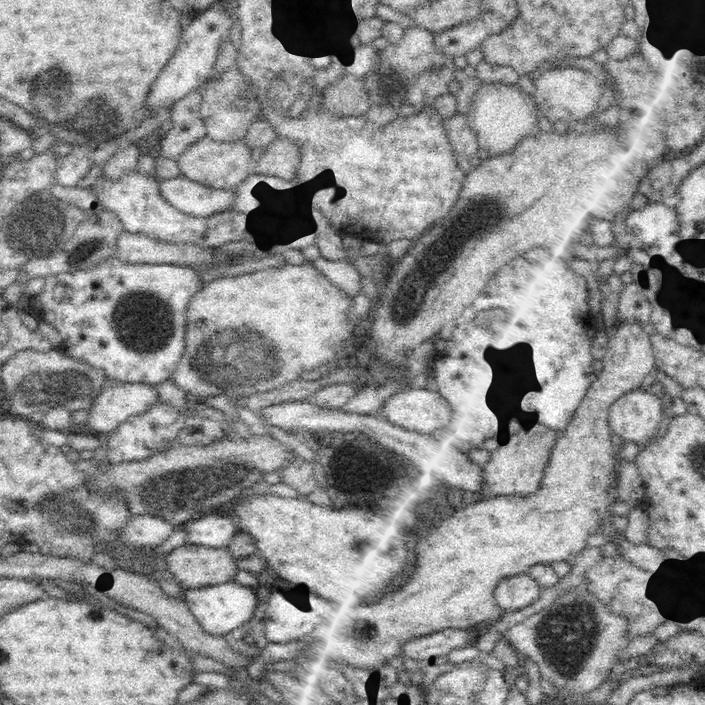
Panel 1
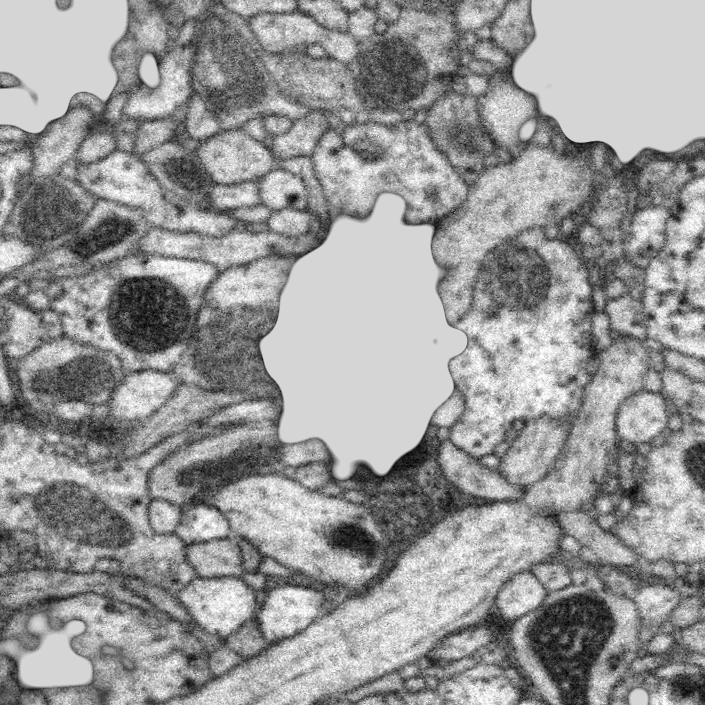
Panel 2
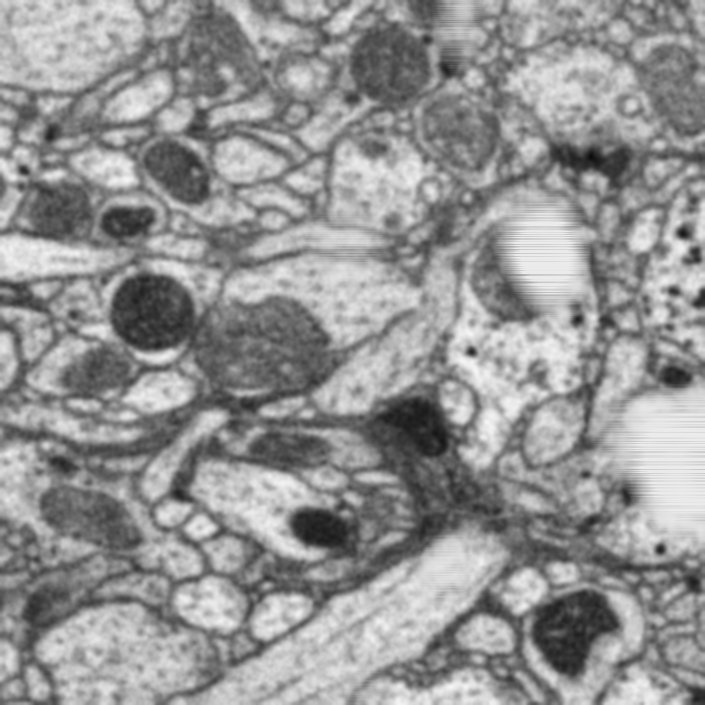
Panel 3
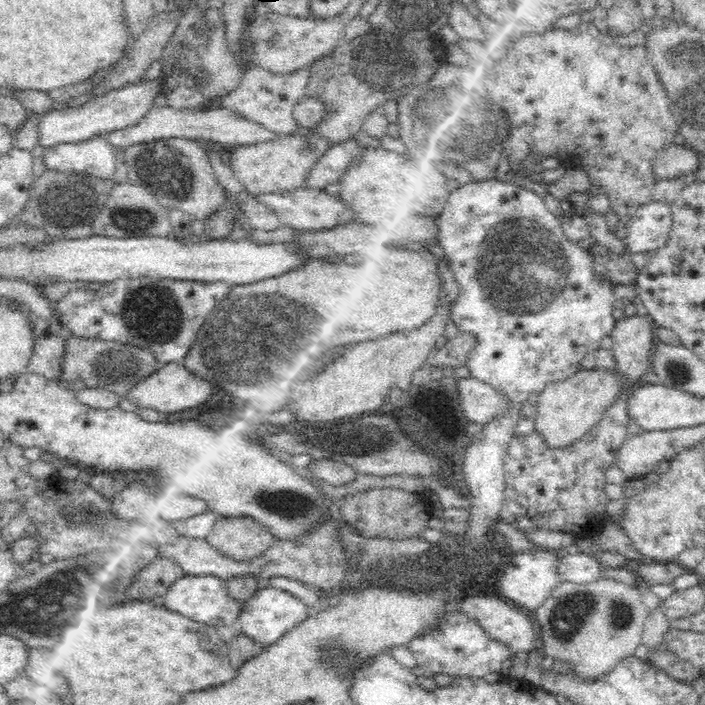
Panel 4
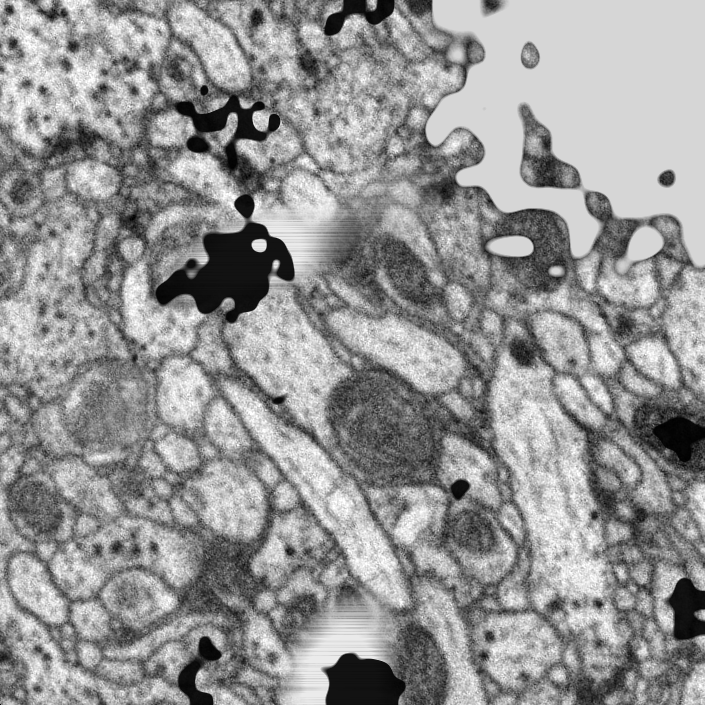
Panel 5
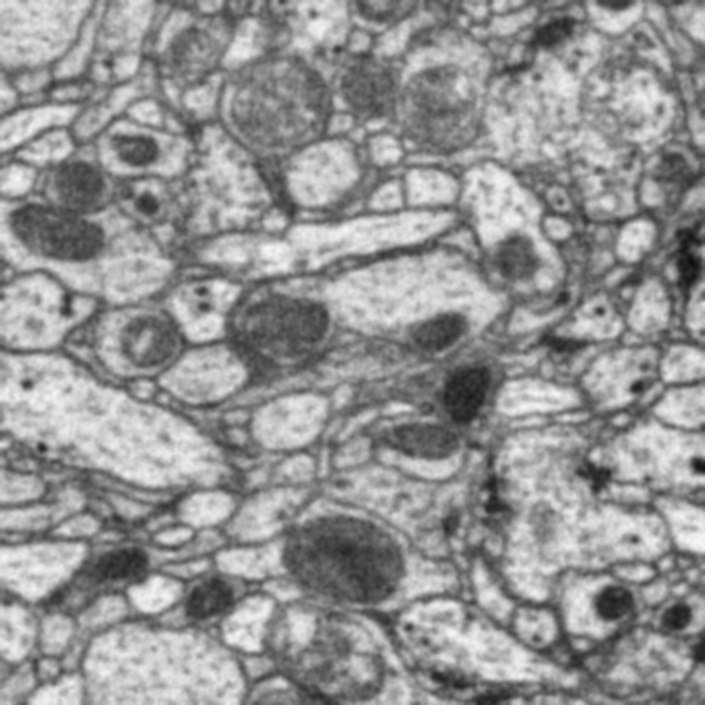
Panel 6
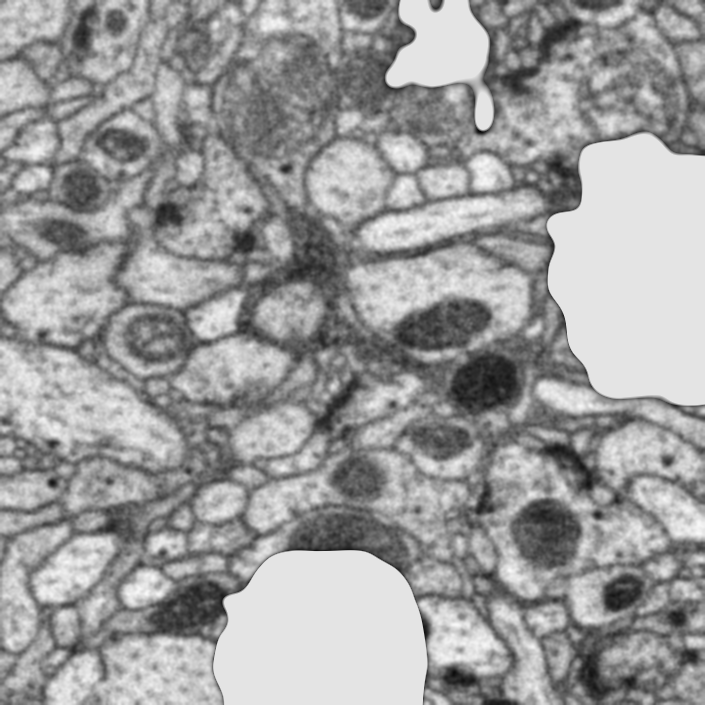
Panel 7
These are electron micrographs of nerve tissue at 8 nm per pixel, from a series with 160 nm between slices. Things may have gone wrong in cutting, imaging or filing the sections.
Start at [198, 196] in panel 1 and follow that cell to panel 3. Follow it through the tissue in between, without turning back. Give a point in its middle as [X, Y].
[297, 206]

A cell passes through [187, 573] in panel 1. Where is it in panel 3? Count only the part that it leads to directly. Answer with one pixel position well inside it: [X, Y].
[228, 554]

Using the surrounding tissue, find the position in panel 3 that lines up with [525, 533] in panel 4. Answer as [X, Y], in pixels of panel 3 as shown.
[522, 537]

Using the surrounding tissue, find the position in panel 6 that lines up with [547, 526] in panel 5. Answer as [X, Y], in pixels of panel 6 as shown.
[100, 417]

